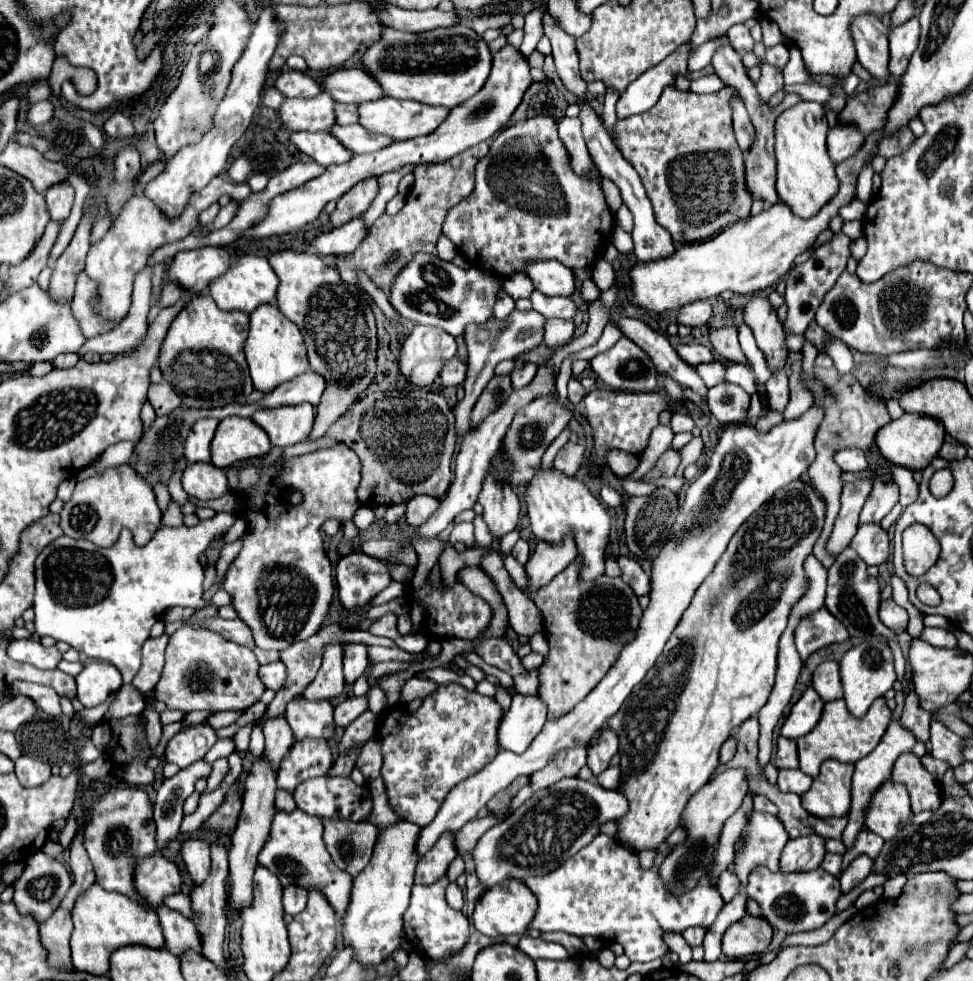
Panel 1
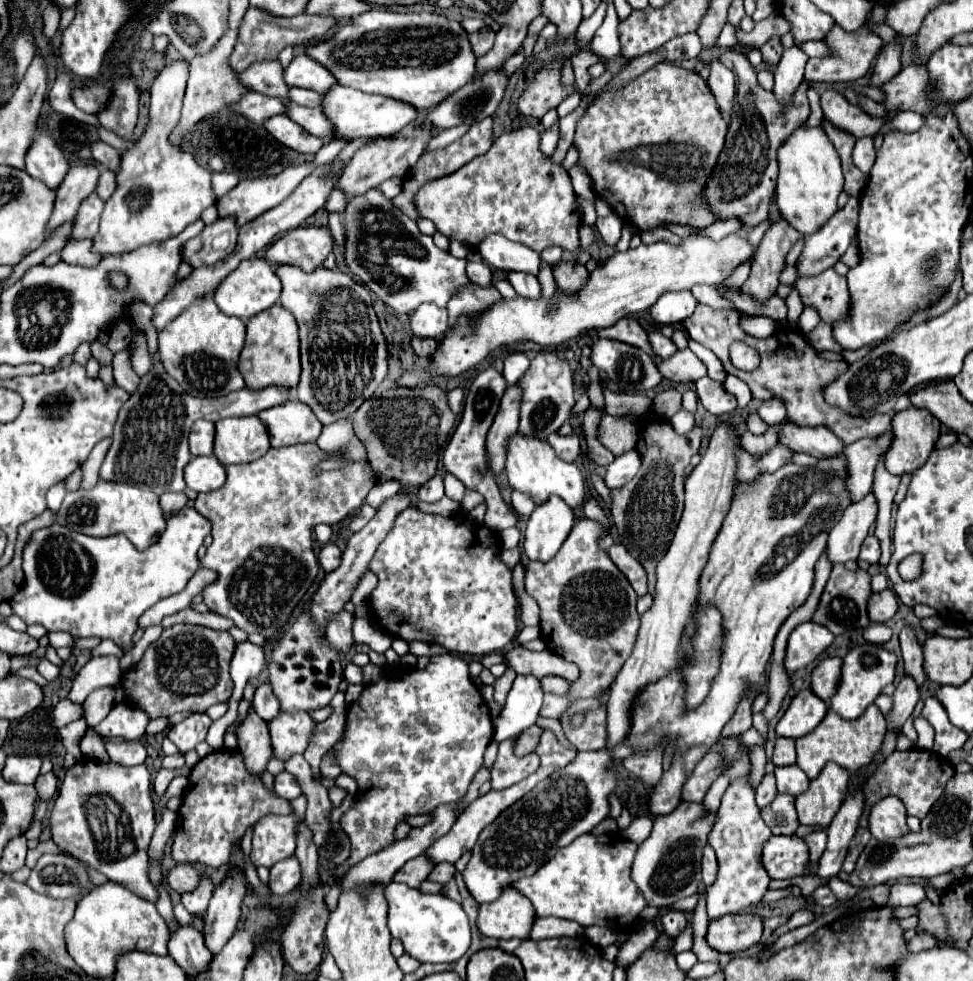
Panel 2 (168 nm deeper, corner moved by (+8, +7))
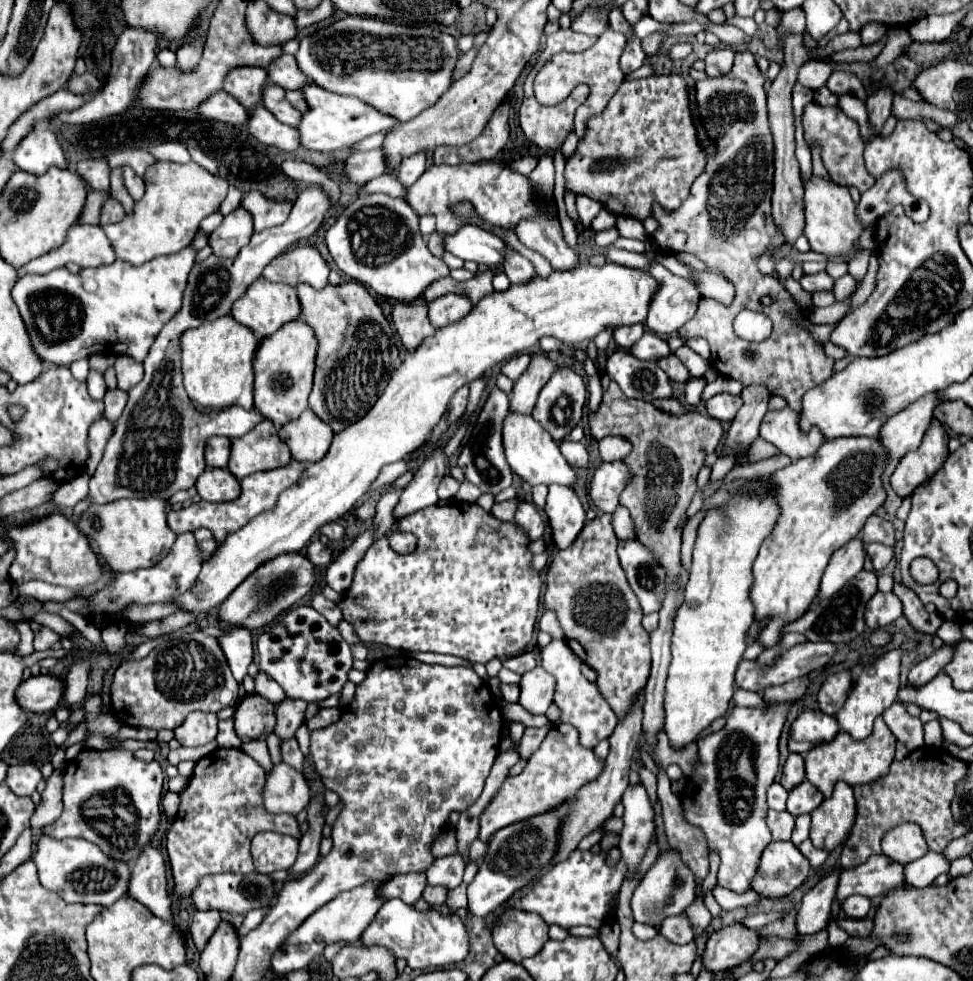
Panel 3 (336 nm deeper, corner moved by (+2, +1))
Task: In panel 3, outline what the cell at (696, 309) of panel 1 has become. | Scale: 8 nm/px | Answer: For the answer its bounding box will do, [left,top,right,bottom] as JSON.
[645,262,701,337]

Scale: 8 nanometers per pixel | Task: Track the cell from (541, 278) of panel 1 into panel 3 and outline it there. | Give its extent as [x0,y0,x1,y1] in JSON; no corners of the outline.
[441,225,507,267]

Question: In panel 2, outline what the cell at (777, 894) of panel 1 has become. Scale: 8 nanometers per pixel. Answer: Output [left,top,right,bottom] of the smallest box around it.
[811,887,837,909]

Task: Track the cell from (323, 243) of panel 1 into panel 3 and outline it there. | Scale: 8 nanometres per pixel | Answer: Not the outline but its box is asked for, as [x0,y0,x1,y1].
[263,245,329,289]

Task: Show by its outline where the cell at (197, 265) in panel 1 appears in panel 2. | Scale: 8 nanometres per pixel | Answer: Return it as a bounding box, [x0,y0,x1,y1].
[181,217,237,269]

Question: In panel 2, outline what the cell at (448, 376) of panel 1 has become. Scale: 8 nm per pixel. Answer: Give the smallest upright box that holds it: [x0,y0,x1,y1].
[411,339,439,357]

